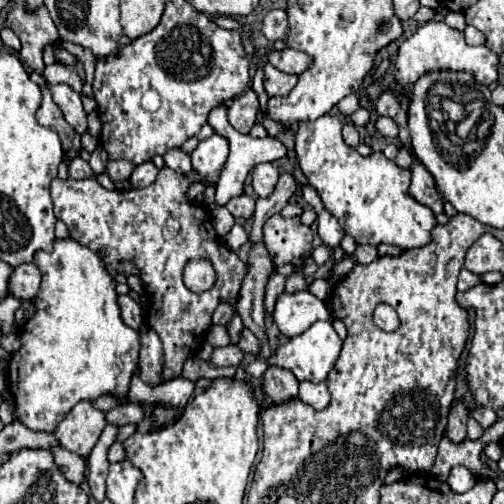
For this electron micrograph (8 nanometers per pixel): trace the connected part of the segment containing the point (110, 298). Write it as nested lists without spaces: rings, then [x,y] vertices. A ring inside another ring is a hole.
[[[54,238],[54,244],[52,244],[52,252],[44,252],[44,250],[38,250],[34,254],[34,264],[38,266],[38,270],[42,272],[42,284],[40,284],[40,290],[34,298],[34,314],[30,320],[26,320],[22,326],[20,326],[20,350],[12,354],[10,358],[10,364],[8,364],[8,386],[14,394],[14,400],[16,400],[16,410],[18,410],[18,420],[28,426],[30,430],[42,430],[42,432],[52,432],[60,420],[64,420],[64,416],[80,402],[80,400],[96,400],[98,396],[102,394],[114,394],[118,396],[120,400],[126,400],[126,394],[128,394],[128,388],[130,388],[130,378],[132,374],[138,370],[138,350],[140,350],[140,336],[136,330],[128,328],[122,318],[120,318],[120,308],[118,308],[118,294],[116,294],[116,282],[114,278],[108,274],[106,266],[104,266],[104,260],[102,260],[104,252],[102,250],[90,250],[88,246],[76,242],[74,238],[66,238],[66,240],[60,240],[60,238]]]

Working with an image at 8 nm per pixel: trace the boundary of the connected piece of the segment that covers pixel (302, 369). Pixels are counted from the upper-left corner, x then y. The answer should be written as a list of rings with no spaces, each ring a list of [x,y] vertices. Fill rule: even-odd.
[[[316,322],[306,332],[302,332],[300,336],[294,336],[288,342],[280,344],[270,358],[266,358],[266,360],[256,358],[246,368],[246,372],[248,372],[248,376],[260,378],[266,372],[268,366],[280,366],[280,368],[290,370],[300,382],[304,382],[304,380],[308,380],[308,382],[324,382],[328,372],[334,368],[334,364],[336,364],[336,360],[340,356],[340,350],[342,350],[342,340],[336,334],[336,330],[332,328],[332,324],[330,322]]]

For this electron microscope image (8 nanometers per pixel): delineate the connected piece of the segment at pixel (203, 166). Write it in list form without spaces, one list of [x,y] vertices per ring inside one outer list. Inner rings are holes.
[[[214,134],[212,138],[202,140],[196,146],[196,150],[192,152],[192,166],[206,186],[216,186],[226,158],[228,158],[228,140],[220,134]]]

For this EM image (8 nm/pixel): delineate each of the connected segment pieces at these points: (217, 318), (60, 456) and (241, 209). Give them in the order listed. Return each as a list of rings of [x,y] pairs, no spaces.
[[[220,302],[216,312],[214,312],[214,324],[226,326],[232,320],[232,314],[234,314],[234,308],[228,302]]]
[[[52,448],[54,456],[56,456],[56,464],[58,468],[64,472],[64,476],[74,482],[74,484],[82,484],[84,482],[84,470],[86,470],[86,458],[74,452],[68,452],[66,448]]]
[[[240,194],[240,196],[232,198],[226,204],[226,208],[232,212],[234,218],[246,218],[248,220],[254,214],[254,200],[250,196],[246,196],[246,194]]]

